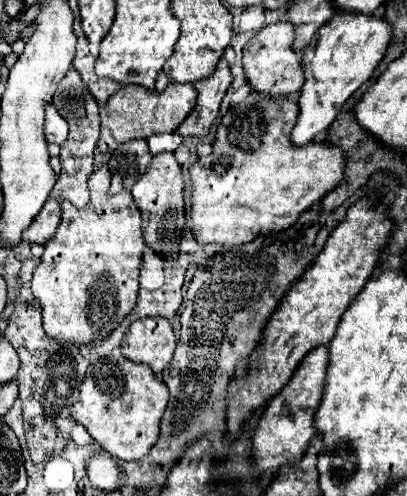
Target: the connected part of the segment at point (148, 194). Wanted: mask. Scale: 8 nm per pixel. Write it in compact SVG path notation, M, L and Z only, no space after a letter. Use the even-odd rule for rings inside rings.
M162 152L152 158L152 162L148 164L148 172L132 186L132 196L142 214L142 230L148 248L152 248L164 260L178 260L186 226L186 210L184 210L184 176L172 152Z

